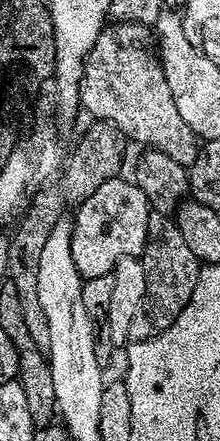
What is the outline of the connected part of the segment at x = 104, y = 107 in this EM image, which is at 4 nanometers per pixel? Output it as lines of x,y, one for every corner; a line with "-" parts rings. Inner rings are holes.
116,21
105,25
95,41
85,61
85,75
81,79
81,107
89,110
98,120
113,123
125,135
126,140
137,143
149,143
152,150
167,153
171,161
183,168
189,168
195,161
199,150
199,140
191,133
191,129
183,121
178,96
171,93
167,85
167,77
163,77
163,65
153,63
145,53
137,47
133,23

